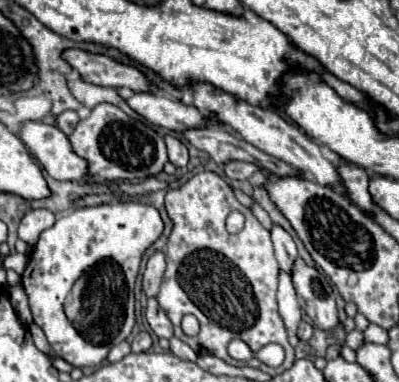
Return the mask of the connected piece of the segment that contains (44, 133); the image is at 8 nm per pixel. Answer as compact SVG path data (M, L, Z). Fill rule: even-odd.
M23 122L19 138L55 180L81 180L87 174L87 162L73 152L67 136L57 126Z

